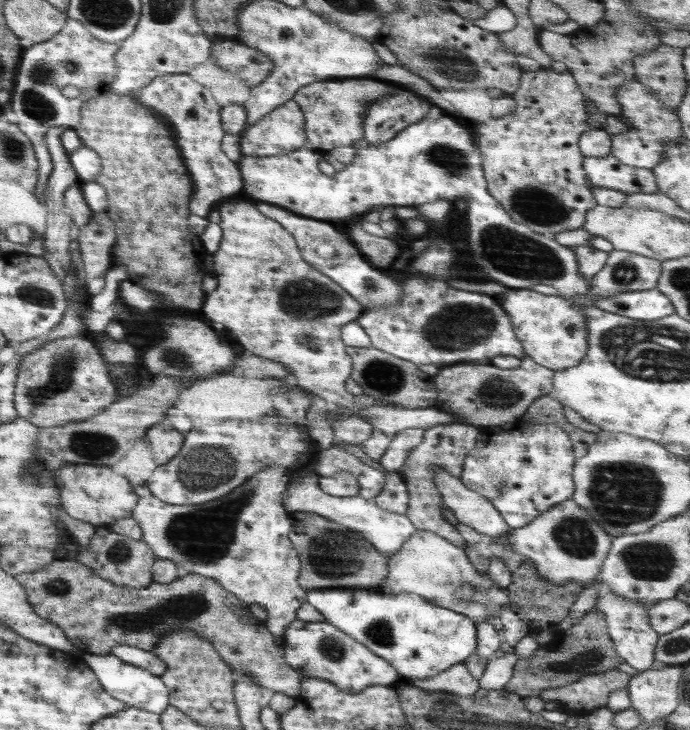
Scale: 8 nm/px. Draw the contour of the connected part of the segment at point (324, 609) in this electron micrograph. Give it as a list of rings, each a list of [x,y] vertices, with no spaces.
[[[311,590],[306,603],[314,606],[332,626],[387,660],[402,678],[435,677],[454,664],[464,662],[478,644],[472,619],[410,592],[376,594],[366,590]]]

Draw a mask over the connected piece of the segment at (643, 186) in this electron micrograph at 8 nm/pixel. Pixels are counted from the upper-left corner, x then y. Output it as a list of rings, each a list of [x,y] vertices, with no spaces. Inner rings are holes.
[[[614,155],[585,157],[582,166],[594,187],[612,188],[629,196],[659,192],[655,175],[650,169],[628,166]]]

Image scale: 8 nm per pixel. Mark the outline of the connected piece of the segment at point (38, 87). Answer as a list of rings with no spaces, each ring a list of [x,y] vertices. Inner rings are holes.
[[[68,17],[66,25],[58,35],[40,44],[29,44],[22,54],[17,88],[7,111],[13,121],[28,135],[36,150],[40,178],[34,195],[42,205],[46,204],[44,187],[54,170],[52,154],[45,139],[49,131],[56,126],[73,128],[81,124],[82,105],[106,90],[107,85],[114,81],[118,74],[119,70],[114,61],[118,50],[120,43],[103,42],[86,30],[78,19]],[[66,86],[78,88],[80,94],[73,99],[67,98],[62,94]]]

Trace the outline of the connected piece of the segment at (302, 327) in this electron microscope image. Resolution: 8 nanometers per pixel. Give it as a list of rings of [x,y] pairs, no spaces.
[[[224,200],[215,208],[220,212],[219,225],[223,230],[218,250],[210,254],[214,262],[212,274],[217,278],[217,287],[206,294],[200,312],[212,322],[223,324],[235,335],[237,342],[252,354],[284,364],[297,386],[334,406],[353,412],[361,412],[368,406],[392,406],[371,397],[356,397],[345,390],[346,380],[351,376],[353,368],[351,356],[346,352],[346,345],[341,339],[341,328],[360,316],[360,302],[337,282],[300,258],[300,250],[296,248],[292,234],[258,211],[254,202]]]

